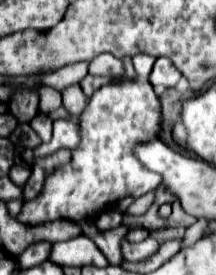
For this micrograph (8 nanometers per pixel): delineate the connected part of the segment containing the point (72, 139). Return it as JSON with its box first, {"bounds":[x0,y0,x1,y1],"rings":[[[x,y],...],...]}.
{"bounds":[34,120,80,156],"rings":[[[56,120],[54,122],[54,136],[48,144],[42,144],[34,150],[34,156],[46,156],[60,148],[76,148],[80,142],[78,126],[72,120]]]}

